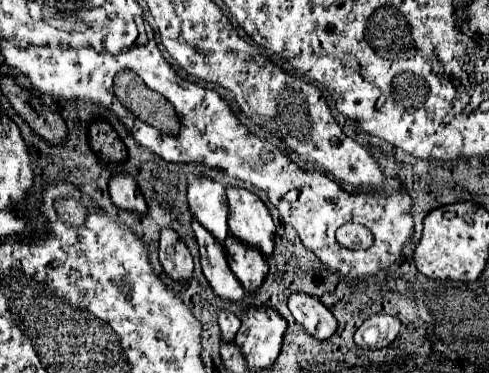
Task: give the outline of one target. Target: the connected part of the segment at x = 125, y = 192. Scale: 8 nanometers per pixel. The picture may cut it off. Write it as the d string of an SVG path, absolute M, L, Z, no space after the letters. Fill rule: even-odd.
M115 176L109 182L109 194L111 200L117 208L121 210L129 210L129 212L137 212L141 216L147 214L147 206L143 200L143 194L137 190L137 182L133 182L133 178L129 176Z

